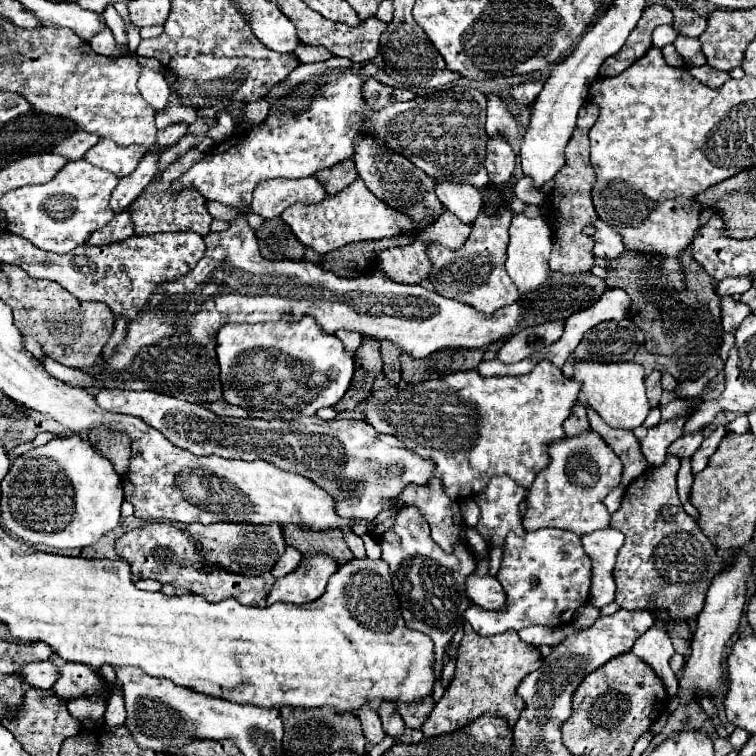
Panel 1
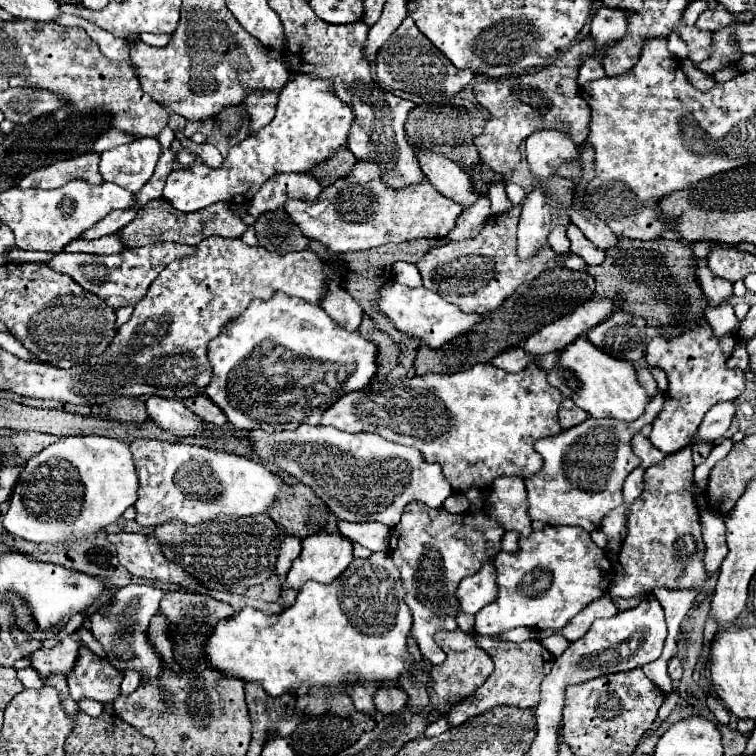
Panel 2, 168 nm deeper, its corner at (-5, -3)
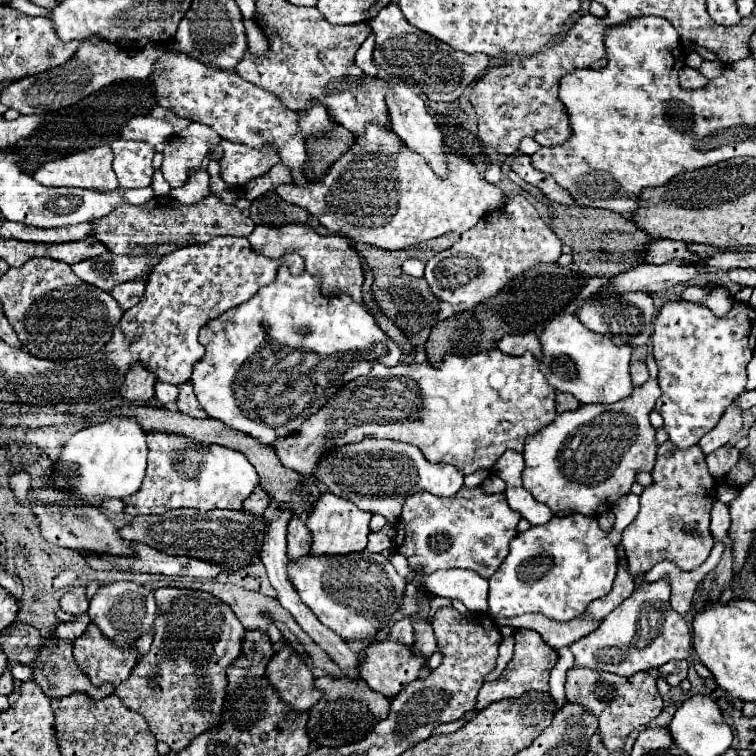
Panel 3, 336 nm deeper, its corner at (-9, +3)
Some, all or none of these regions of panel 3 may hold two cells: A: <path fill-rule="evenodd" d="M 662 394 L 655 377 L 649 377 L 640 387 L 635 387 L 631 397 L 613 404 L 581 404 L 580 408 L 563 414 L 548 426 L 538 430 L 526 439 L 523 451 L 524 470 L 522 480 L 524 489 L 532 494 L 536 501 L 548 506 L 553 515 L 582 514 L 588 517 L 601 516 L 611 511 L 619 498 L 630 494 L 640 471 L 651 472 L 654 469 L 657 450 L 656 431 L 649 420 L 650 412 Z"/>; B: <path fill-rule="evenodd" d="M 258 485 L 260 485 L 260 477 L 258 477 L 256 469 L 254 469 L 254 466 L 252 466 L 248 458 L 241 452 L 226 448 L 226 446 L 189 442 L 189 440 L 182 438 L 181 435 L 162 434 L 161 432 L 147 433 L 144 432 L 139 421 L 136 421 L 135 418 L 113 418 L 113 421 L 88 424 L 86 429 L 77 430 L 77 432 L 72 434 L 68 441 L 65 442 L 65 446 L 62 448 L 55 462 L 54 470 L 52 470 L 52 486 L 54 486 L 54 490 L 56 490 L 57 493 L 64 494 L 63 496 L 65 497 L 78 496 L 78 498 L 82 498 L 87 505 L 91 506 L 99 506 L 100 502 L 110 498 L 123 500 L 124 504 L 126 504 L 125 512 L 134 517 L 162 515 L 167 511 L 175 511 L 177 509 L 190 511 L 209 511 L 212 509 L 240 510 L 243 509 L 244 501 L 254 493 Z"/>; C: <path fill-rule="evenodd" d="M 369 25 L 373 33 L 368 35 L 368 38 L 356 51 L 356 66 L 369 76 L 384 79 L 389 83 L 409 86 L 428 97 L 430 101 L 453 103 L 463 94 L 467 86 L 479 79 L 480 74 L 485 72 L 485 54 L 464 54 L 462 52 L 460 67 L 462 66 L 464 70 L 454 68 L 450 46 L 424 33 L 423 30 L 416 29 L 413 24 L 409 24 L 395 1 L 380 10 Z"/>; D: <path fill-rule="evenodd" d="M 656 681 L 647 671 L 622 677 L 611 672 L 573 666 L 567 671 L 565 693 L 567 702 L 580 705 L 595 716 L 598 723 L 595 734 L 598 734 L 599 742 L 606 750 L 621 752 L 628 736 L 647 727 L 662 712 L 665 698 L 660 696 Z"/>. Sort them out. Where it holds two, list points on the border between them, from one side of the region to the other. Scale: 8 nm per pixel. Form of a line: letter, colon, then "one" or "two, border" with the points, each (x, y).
A: one
B: two, border (147, 433), (145, 435), (147, 445), (146, 468), (143, 480), (134, 493), (122, 499)
C: two, border (373, 32), (375, 44), (372, 58), (377, 76)
D: one

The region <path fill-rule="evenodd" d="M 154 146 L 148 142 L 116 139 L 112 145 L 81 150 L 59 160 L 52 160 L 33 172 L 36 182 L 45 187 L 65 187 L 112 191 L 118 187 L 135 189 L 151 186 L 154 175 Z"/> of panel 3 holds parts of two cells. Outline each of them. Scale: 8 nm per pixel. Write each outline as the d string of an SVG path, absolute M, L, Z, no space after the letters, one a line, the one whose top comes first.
M116 139L112 142L112 167L119 187L135 189L151 186L154 175L154 146L148 142Z
M101 145L81 150L59 160L52 160L33 172L36 182L45 187L65 187L112 191L119 187L117 176L112 167L113 152L111 145Z

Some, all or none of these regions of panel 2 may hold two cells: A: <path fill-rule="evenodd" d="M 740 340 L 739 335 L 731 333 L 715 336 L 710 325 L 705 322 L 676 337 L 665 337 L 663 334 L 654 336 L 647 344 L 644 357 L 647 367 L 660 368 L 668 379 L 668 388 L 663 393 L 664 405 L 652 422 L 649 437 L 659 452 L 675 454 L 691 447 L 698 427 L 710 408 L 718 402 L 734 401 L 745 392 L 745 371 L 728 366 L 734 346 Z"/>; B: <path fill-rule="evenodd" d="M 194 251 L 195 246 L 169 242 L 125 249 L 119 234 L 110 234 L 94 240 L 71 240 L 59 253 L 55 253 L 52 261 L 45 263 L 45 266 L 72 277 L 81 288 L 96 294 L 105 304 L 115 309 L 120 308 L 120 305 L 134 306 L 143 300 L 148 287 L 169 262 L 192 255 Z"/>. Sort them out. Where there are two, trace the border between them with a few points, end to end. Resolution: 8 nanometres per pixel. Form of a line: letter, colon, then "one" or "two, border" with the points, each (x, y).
A: one
B: two, border (125, 249), (110, 254), (60, 252)

